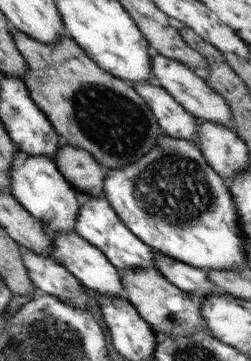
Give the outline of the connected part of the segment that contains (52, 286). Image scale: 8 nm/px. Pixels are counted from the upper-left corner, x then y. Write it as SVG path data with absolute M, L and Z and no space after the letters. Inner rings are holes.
M24 249L24 262L28 267L29 278L42 294L50 294L66 303L79 308L90 307L93 299L82 288L76 279L62 264L54 261L51 256L37 254L34 250Z

